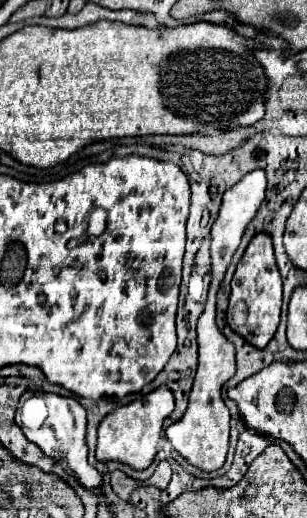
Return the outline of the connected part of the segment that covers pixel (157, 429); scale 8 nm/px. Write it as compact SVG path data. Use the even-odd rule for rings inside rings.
M159 386L157 390L149 392L143 398L137 398L111 414L107 414L101 424L99 424L99 440L97 440L97 460L101 462L123 462L135 470L145 470L157 450L159 450L159 440L161 440L161 426L163 420L173 412L175 400L173 392L167 386Z

